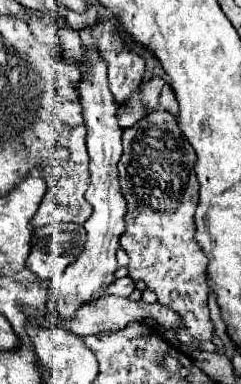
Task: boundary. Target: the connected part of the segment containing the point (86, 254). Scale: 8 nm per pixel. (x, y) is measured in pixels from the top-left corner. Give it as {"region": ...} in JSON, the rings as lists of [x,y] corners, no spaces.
{"region":[[[58,17],[58,35],[62,39],[62,59],[70,61],[80,71],[78,95],[82,105],[82,115],[88,129],[88,153],[90,153],[90,187],[86,191],[86,201],[94,207],[94,213],[84,223],[86,229],[86,247],[80,257],[64,271],[58,281],[50,281],[50,309],[60,315],[62,321],[70,321],[72,315],[88,301],[106,295],[106,289],[116,281],[114,273],[118,269],[116,251],[120,247],[120,235],[124,233],[124,213],[126,199],[122,197],[118,183],[118,161],[122,155],[122,129],[118,125],[118,105],[110,97],[106,85],[106,61],[98,57],[98,49],[90,45],[82,47],[78,29],[72,29],[64,17]]]}

